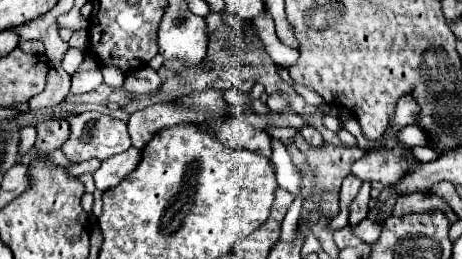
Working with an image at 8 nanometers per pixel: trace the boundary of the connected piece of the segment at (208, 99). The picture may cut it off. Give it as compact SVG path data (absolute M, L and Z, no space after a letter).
M205 89L205 91L195 91L195 93L189 93L189 95L183 95L175 101L165 101L165 103L155 103L155 105L149 105L141 111L135 111L131 117L129 117L129 135L131 135L131 141L133 141L133 147L137 149L143 149L147 145L147 141L161 129L173 125L173 123L205 123L205 121L211 121L211 119L219 119L219 117L225 117L227 115L227 107L229 103L225 101L223 97L223 91L221 89Z

